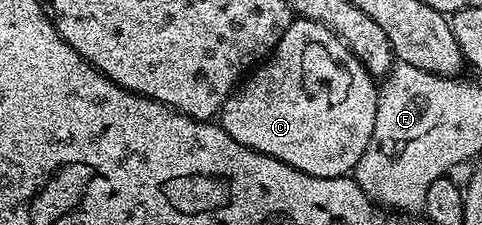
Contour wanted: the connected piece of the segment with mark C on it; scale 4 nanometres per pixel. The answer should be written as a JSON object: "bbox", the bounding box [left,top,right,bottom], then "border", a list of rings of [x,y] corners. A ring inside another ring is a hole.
{"bbox":[219,17,378,178],"border":[[[294,17],[289,23],[287,32],[279,40],[272,54],[260,63],[256,72],[250,73],[230,94],[229,99],[223,104],[219,115],[219,125],[231,136],[231,140],[239,140],[247,148],[251,148],[260,154],[271,156],[299,172],[307,172],[307,176],[323,176],[324,178],[343,178],[352,175],[356,171],[359,160],[375,132],[375,116],[377,115],[378,83],[373,75],[367,72],[365,65],[354,56],[353,51],[334,34],[331,28],[327,28],[322,22],[316,22],[310,18]]]}

